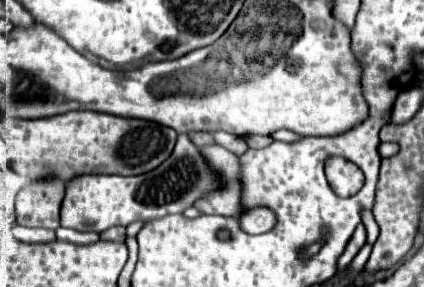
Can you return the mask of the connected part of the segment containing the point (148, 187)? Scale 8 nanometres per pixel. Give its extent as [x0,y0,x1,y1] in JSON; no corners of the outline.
[61,134,219,232]

